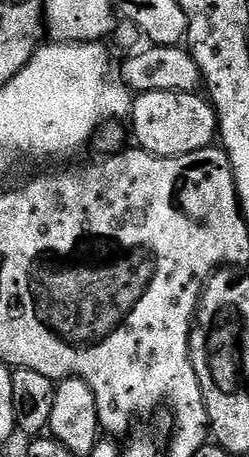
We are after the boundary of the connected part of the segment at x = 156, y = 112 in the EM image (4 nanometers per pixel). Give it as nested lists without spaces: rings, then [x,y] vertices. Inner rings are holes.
[[[139,92],[128,117],[134,123],[137,147],[154,156],[183,156],[204,150],[218,136],[218,114],[205,95],[193,92]]]

